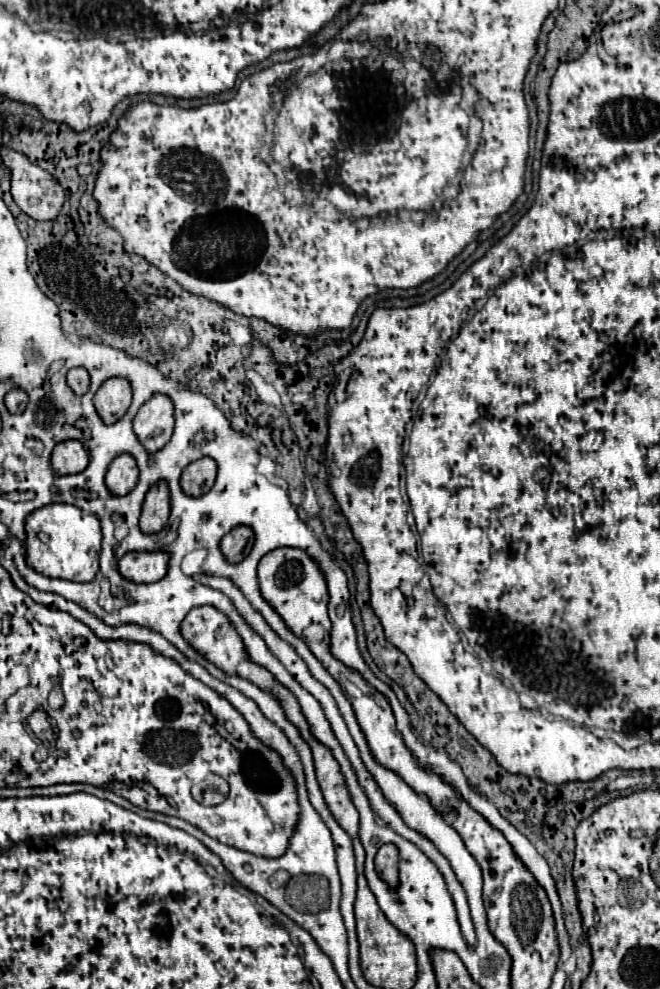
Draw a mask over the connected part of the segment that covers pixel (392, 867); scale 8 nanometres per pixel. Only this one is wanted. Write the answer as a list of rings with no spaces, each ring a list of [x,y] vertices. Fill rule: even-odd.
[[[395,844],[381,846],[375,856],[375,868],[379,876],[391,886],[397,882],[397,858],[399,858],[399,848]]]

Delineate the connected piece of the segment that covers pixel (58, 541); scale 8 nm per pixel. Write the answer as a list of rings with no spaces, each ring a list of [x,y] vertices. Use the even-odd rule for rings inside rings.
[[[49,504],[41,510],[29,514],[25,522],[27,530],[27,562],[33,570],[49,576],[63,578],[71,582],[91,582],[99,570],[99,552],[101,552],[101,522],[97,514],[83,512],[73,504]],[[39,532],[49,536],[49,544],[37,538]]]

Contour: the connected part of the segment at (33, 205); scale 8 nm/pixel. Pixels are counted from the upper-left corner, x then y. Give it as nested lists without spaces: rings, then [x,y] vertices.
[[[3,146],[1,158],[3,158],[5,166],[11,170],[11,194],[13,194],[15,204],[33,220],[39,220],[39,222],[55,220],[65,202],[65,190],[61,188],[61,184],[47,170],[43,170],[37,164],[31,164],[31,160],[25,154],[19,154],[19,152]]]

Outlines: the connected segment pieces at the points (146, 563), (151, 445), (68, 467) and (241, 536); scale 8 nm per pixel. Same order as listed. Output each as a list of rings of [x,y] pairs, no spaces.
[[[153,550],[153,552],[129,552],[119,562],[121,574],[131,582],[151,584],[161,580],[169,570],[169,552]]]
[[[155,394],[139,408],[133,420],[133,430],[145,450],[155,452],[169,442],[175,426],[173,412],[173,400],[167,394]]]
[[[65,440],[53,448],[51,464],[57,474],[79,474],[89,464],[89,450],[79,440]]]
[[[237,526],[221,540],[221,552],[229,562],[241,562],[247,558],[255,542],[255,532],[249,526]]]

